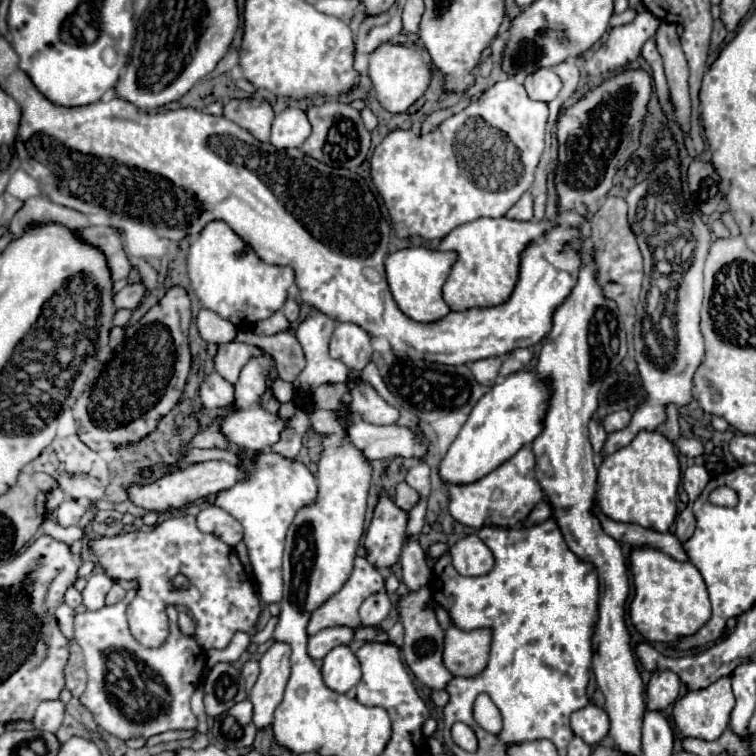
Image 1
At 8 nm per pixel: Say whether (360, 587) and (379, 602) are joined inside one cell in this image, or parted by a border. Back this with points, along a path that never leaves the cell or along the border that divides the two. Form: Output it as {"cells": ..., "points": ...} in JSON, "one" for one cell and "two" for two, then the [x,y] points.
{"cells":"two","points":[[363,626],[359,614],[362,603],[368,597],[374,595],[374,593],[385,590]]}

